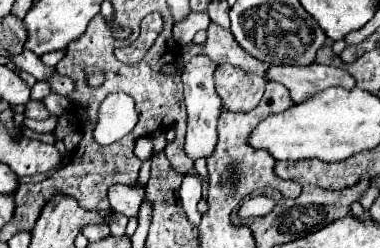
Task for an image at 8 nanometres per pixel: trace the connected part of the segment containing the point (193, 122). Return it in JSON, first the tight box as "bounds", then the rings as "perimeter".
{"bounds":[181,55,221,161],"perimeter":[[[195,55],[181,75],[183,89],[185,89],[185,107],[187,107],[187,137],[185,137],[185,153],[195,161],[197,157],[207,157],[213,153],[217,143],[217,117],[221,111],[221,99],[215,91],[213,73],[217,65],[207,59],[207,55]]]}

